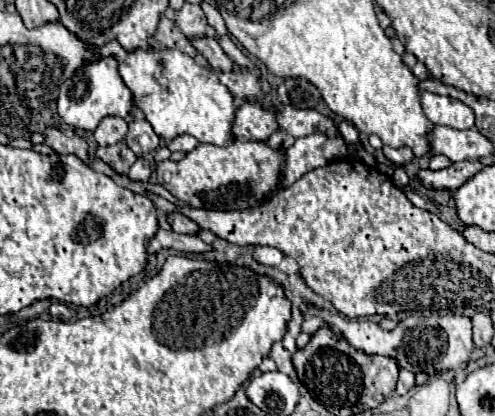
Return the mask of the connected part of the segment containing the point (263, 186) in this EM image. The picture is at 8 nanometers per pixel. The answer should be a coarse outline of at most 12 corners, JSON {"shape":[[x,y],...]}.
{"shape":[[234,139],[156,163],[190,207],[256,207],[278,187],[282,151]]}

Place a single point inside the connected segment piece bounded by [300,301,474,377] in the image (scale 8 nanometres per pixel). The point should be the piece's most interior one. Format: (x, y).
(431, 343)

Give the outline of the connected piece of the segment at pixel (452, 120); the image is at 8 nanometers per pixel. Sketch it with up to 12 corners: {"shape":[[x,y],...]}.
{"shape":[[424,91],[434,125],[472,129],[474,111],[458,99]]}

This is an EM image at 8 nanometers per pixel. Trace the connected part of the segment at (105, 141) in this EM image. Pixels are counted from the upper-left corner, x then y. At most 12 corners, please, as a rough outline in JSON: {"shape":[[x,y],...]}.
{"shape":[[104,117],[94,131],[98,145],[114,145],[128,133],[122,117]]}

